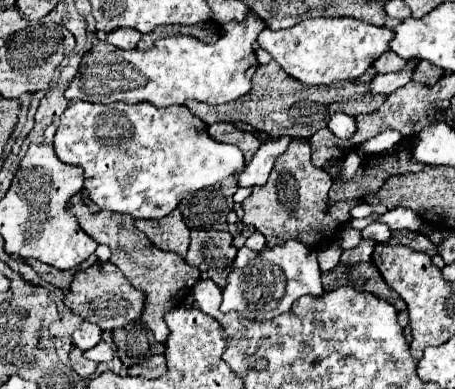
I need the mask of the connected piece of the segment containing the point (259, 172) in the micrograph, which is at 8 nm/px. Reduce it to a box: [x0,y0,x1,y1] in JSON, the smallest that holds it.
[238,136,292,188]

